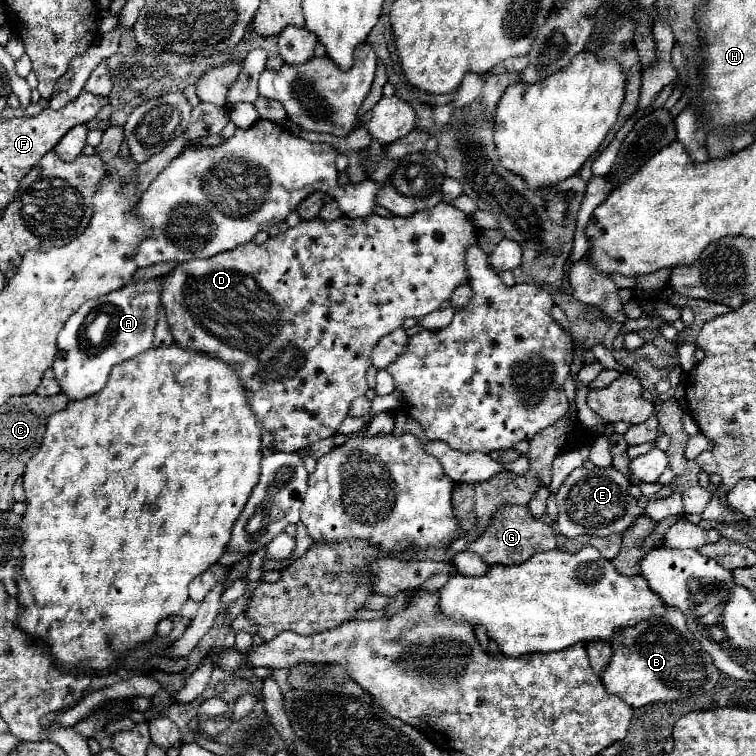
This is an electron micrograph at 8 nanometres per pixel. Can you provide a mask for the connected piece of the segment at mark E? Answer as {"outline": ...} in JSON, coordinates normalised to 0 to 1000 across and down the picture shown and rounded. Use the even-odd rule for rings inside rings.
{"outline":[[[769,616],[758,622],[734,656],[739,672],[739,685],[737,685],[739,706],[761,712],[769,706],[808,709],[827,704],[845,685],[843,661],[832,653],[832,643],[835,638],[813,619]]]}

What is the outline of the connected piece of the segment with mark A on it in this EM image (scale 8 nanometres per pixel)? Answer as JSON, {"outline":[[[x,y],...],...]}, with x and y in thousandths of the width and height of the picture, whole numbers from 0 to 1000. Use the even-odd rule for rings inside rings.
{"outline":[[[213,368],[168,376],[142,392],[118,397],[89,423],[75,444],[75,468],[67,487],[91,529],[107,529],[128,521],[139,511],[149,484],[200,460],[208,405],[213,399],[210,370]]]}

